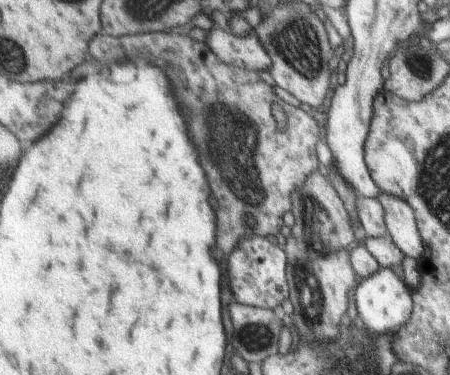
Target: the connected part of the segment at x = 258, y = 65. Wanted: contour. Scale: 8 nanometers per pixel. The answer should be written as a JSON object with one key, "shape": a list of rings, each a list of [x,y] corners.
{"shape":[[[211,27],[206,31],[203,43],[222,64],[254,72],[266,71],[270,64],[268,53],[265,53],[254,33],[240,38],[227,29]]]}

